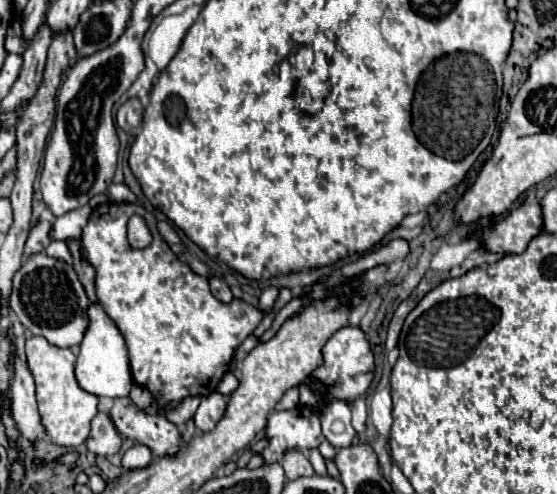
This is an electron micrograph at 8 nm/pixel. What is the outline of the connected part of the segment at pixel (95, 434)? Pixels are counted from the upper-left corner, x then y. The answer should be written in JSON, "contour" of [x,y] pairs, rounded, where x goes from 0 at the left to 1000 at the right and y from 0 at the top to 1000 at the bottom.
{"contour":[[[176,834],[165,850],[165,870],[162,870],[162,883],[154,891],[158,911],[169,915],[172,923],[197,923],[197,919],[208,919],[215,911],[215,899],[219,899],[219,887],[208,874],[208,866],[201,866],[194,838]]]}

